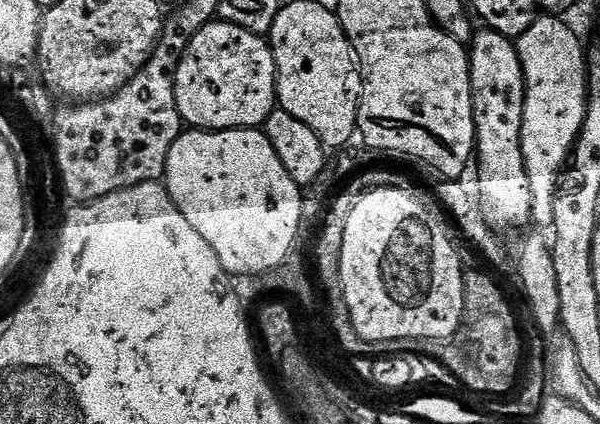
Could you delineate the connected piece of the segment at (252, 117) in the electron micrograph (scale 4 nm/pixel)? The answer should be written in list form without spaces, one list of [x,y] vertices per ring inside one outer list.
[[[213,19],[203,25],[186,47],[176,66],[176,102],[181,122],[192,129],[215,131],[218,129],[254,129],[277,108],[276,64],[272,46],[261,34],[251,33],[229,21]]]

